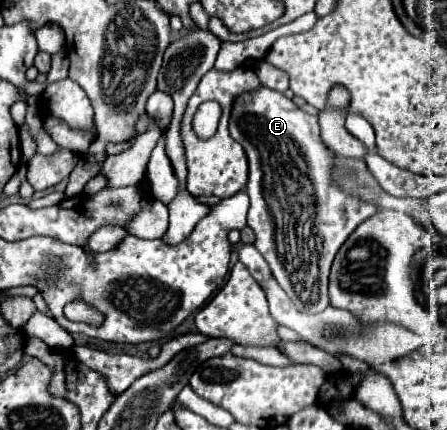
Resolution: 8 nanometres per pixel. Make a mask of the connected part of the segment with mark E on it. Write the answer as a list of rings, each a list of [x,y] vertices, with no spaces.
[[[258,88],[244,92],[236,98],[232,114],[230,114],[230,136],[244,148],[248,156],[248,196],[250,196],[250,210],[248,210],[248,226],[256,234],[254,246],[268,262],[276,282],[282,290],[294,300],[296,308],[306,314],[322,312],[328,300],[328,272],[334,260],[334,254],[344,244],[344,240],[354,232],[358,224],[366,218],[376,214],[376,206],[354,196],[348,196],[334,184],[330,184],[330,164],[332,152],[320,140],[320,126],[318,116],[310,116],[302,112],[292,100],[288,100],[282,92],[270,88]]]

